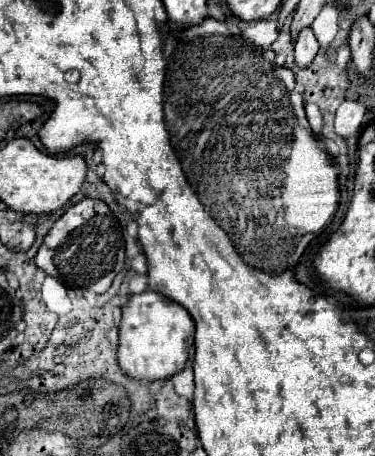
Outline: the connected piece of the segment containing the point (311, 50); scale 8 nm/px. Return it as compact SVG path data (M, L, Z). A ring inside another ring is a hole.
M308 27L304 31L300 31L298 41L294 45L294 51L296 51L296 65L300 69L310 67L310 63L314 61L316 53L318 53L318 39L314 37L314 33Z

